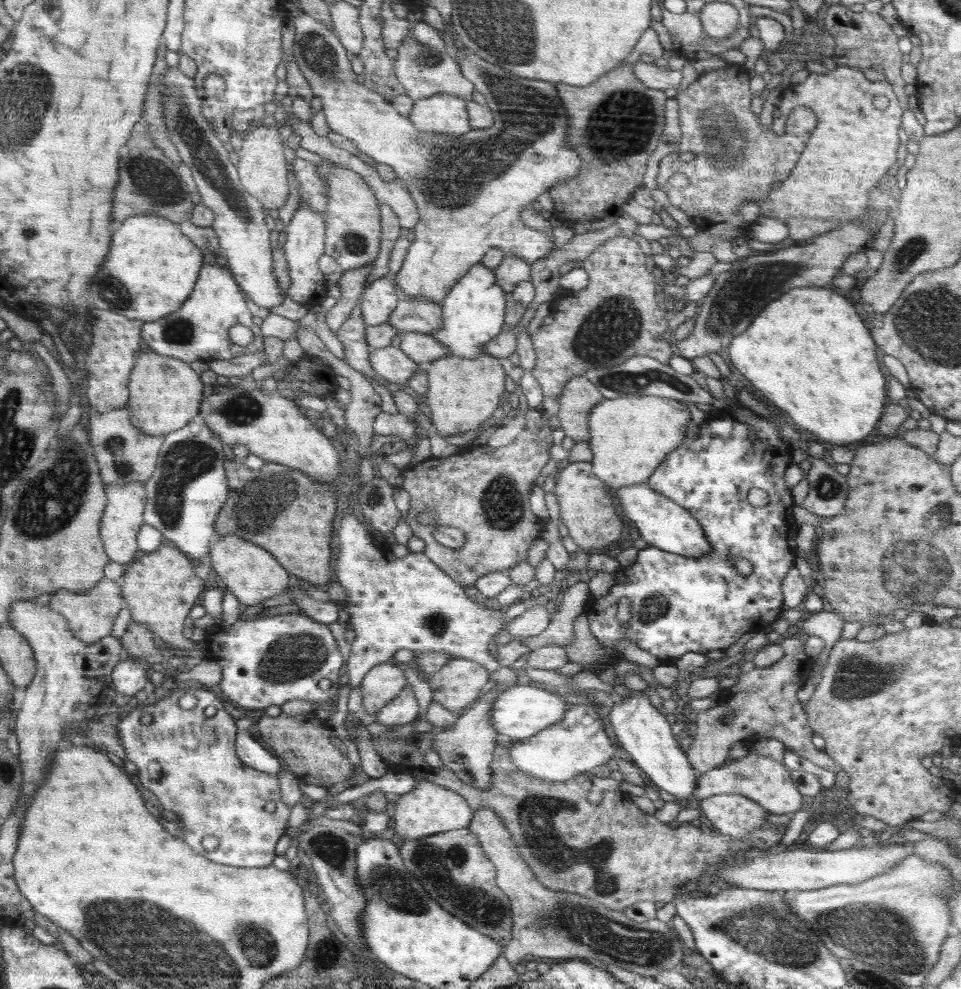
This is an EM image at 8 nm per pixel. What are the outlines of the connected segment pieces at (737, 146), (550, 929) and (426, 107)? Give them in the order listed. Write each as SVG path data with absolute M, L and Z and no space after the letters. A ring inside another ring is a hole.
M728 65L726 68L710 71L699 75L696 82L679 91L675 97L679 108L679 125L682 131L681 141L677 152L664 156L659 162L659 173L656 177L657 188L665 186L668 190L666 196L672 206L685 212L694 225L702 231L724 233L728 230L742 230L742 236L750 234L751 224L742 222L738 214L738 206L764 198L774 182L782 182L788 178L790 170L796 166L800 152L804 150L812 130L816 128L815 114L807 106L796 107L791 110L786 123L786 132L777 135L773 128L760 124L759 117L752 111L754 102L752 93L752 78L748 78L748 70L744 65ZM674 174L683 174L688 177L688 184L681 189L672 189L668 179Z
M480 807L476 809L471 824L466 828L478 835L479 842L483 845L487 857L495 863L498 871L498 885L511 901L511 915L514 919L514 925L511 927L514 937L511 943L503 948L502 957L508 959L512 966L520 964L520 960L528 954L535 958L567 960L572 960L572 958L584 958L584 960L586 958L598 958L598 961L603 961L604 956L608 956L610 960L614 960L615 964L622 965L623 962L626 962L626 964L636 964L636 966L658 966L668 958L672 960L672 958L682 956L680 938L676 936L677 932L672 932L668 928L666 922L653 919L638 923L634 919L627 918L623 912L604 907L603 903L596 902L586 896L546 887L535 877L534 871L528 868L528 864L518 856L518 848L514 846L510 831L504 824L503 819L491 808Z
M436 94L413 104L409 117L419 131L463 135L470 129L467 102L450 94Z

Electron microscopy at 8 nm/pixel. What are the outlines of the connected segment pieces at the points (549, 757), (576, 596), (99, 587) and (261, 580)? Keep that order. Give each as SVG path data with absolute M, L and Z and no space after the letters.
M576 701L562 721L536 733L534 737L515 741L508 748L510 757L524 774L552 782L566 782L592 768L606 765L614 756L614 744L606 736L598 714L588 708L588 702Z
M578 581L571 587L565 587L561 598L553 607L549 625L538 636L518 640L531 651L548 644L565 646L574 638L574 619L588 607L591 593L588 583Z
M104 578L92 590L85 590L80 594L72 590L56 590L52 593L48 605L63 614L64 618L67 618L68 624L77 639L81 639L89 645L102 640L104 636L110 635L112 624L118 616L118 610L122 610L122 606L126 606L125 600L122 600L120 594L122 592L120 592L120 586L116 584L116 581Z
M236 535L217 537L218 542L208 556L210 567L222 579L224 588L232 592L244 607L261 604L266 598L283 594L283 590L288 589L289 573L270 551Z

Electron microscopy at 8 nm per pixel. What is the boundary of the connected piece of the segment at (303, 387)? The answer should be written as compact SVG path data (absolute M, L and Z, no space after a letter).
M306 355L293 362L289 371L277 376L277 391L293 401L298 392L324 398L339 388L335 378L336 374L318 356Z

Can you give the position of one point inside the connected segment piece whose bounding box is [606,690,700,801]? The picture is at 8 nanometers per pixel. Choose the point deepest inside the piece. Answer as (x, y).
(640, 729)

